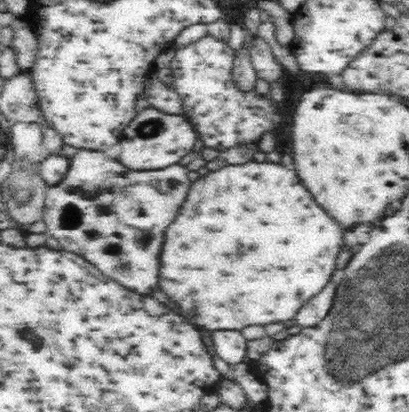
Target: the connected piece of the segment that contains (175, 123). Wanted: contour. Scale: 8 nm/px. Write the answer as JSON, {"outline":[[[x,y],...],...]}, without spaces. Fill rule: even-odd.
{"outline":[[[146,105],[145,109],[139,112],[125,128],[114,153],[118,161],[128,170],[139,172],[168,168],[179,162],[191,164],[191,160],[183,158],[192,158],[198,148],[198,134],[184,115],[170,116]]]}

